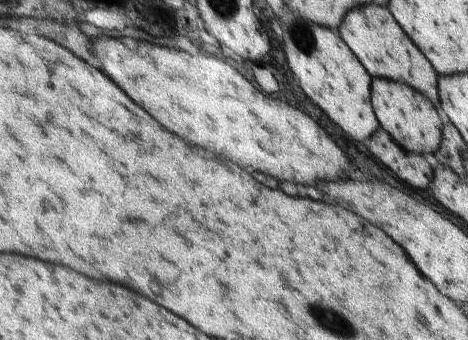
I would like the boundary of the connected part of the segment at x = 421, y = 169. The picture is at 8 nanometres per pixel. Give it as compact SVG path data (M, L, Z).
M382 127L370 138L370 152L393 176L402 176L402 180L408 180L408 184L418 190L429 188L434 167L422 155L398 146Z

